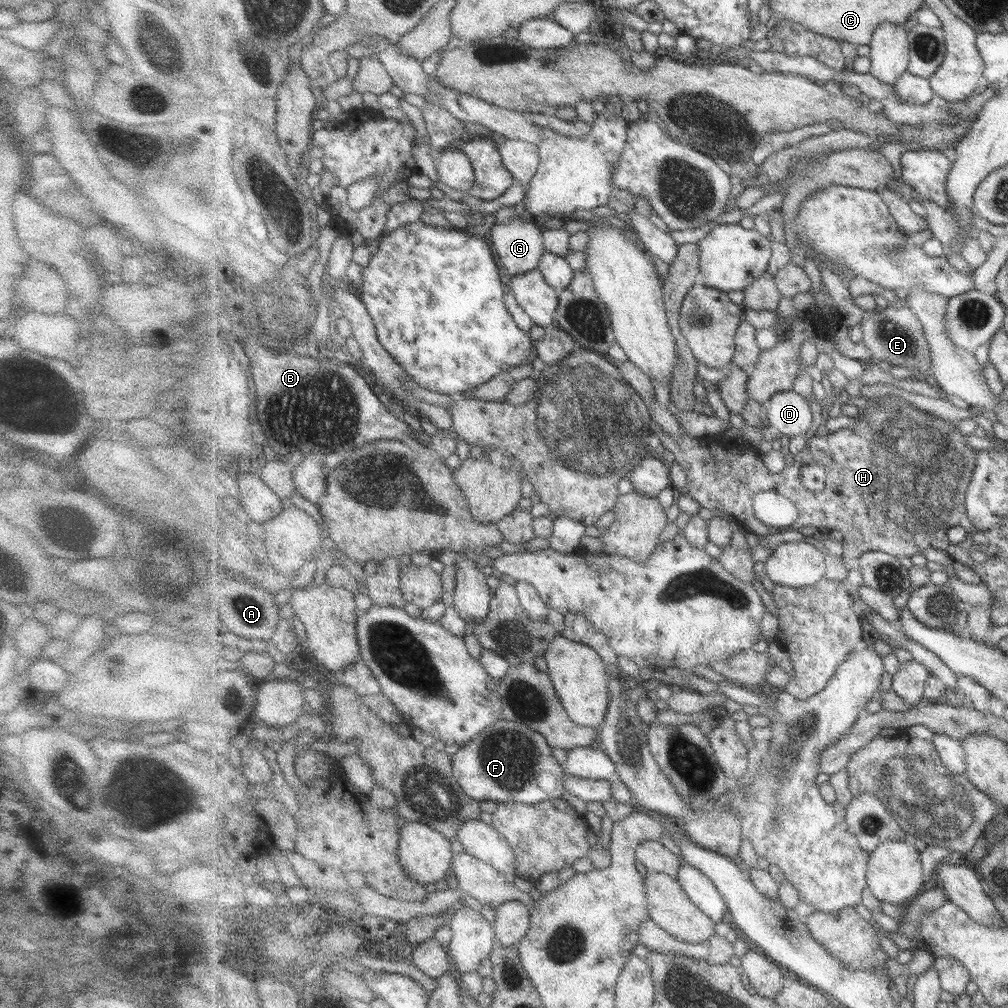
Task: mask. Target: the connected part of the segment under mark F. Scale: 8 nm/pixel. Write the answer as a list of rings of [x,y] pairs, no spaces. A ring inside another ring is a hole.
[[[499,720],[477,738],[463,745],[452,755],[454,777],[463,792],[475,799],[494,803],[525,803],[535,805],[563,796],[563,765],[553,756],[552,746],[539,731],[520,722]]]

